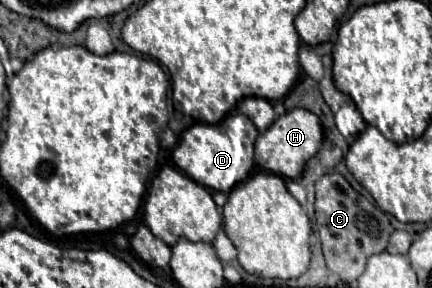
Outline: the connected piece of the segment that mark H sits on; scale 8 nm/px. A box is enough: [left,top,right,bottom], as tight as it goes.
[254,109,322,179]

